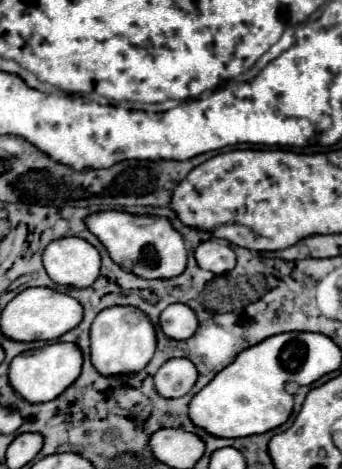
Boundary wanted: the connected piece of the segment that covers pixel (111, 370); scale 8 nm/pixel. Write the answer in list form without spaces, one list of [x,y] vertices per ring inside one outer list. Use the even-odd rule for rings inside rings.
[[[116,306],[106,308],[96,316],[90,326],[90,360],[98,374],[102,376],[130,376],[140,372],[156,350],[156,332],[152,322],[136,308]]]

